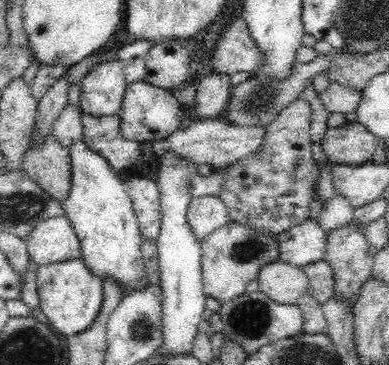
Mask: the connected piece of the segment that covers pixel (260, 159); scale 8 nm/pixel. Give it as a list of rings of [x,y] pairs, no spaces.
[[[294,100],[270,126],[266,126],[264,146],[256,156],[222,167],[226,182],[218,195],[228,207],[230,220],[281,234],[308,218],[311,190],[317,188],[319,178],[317,162],[311,151],[310,126],[312,106],[306,100]]]

